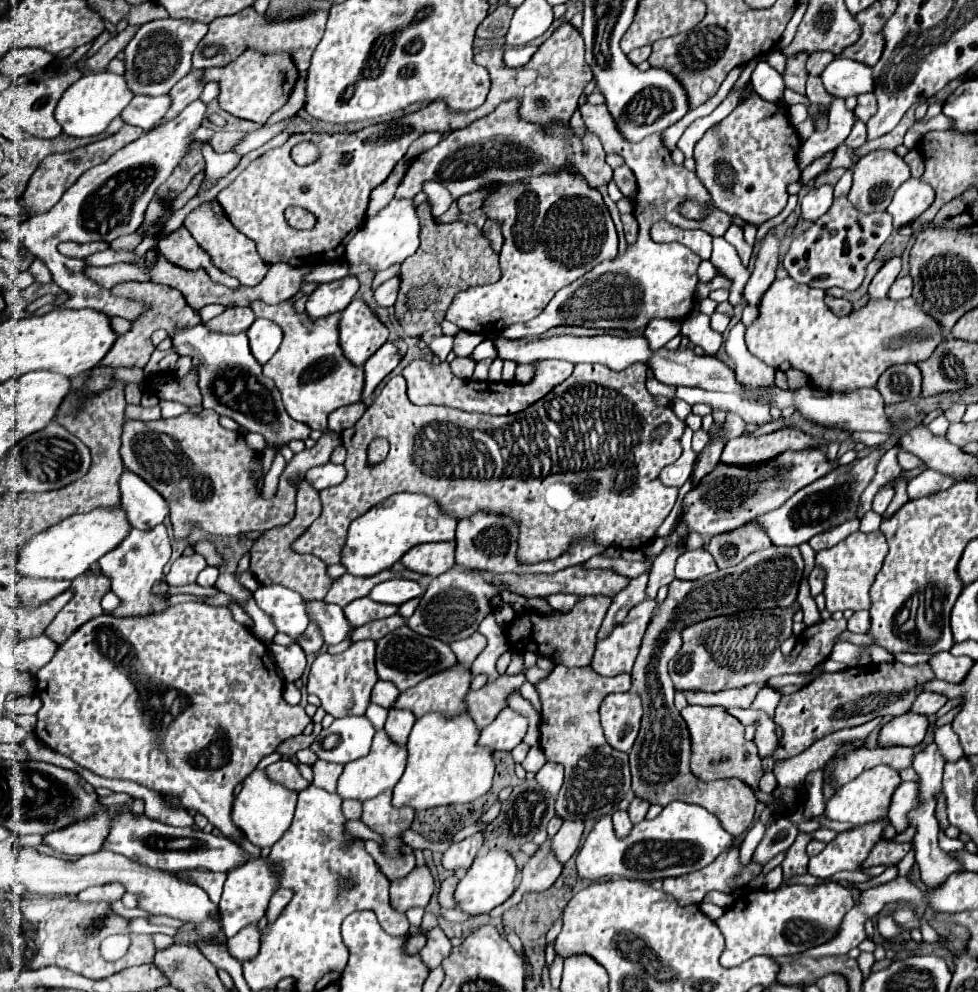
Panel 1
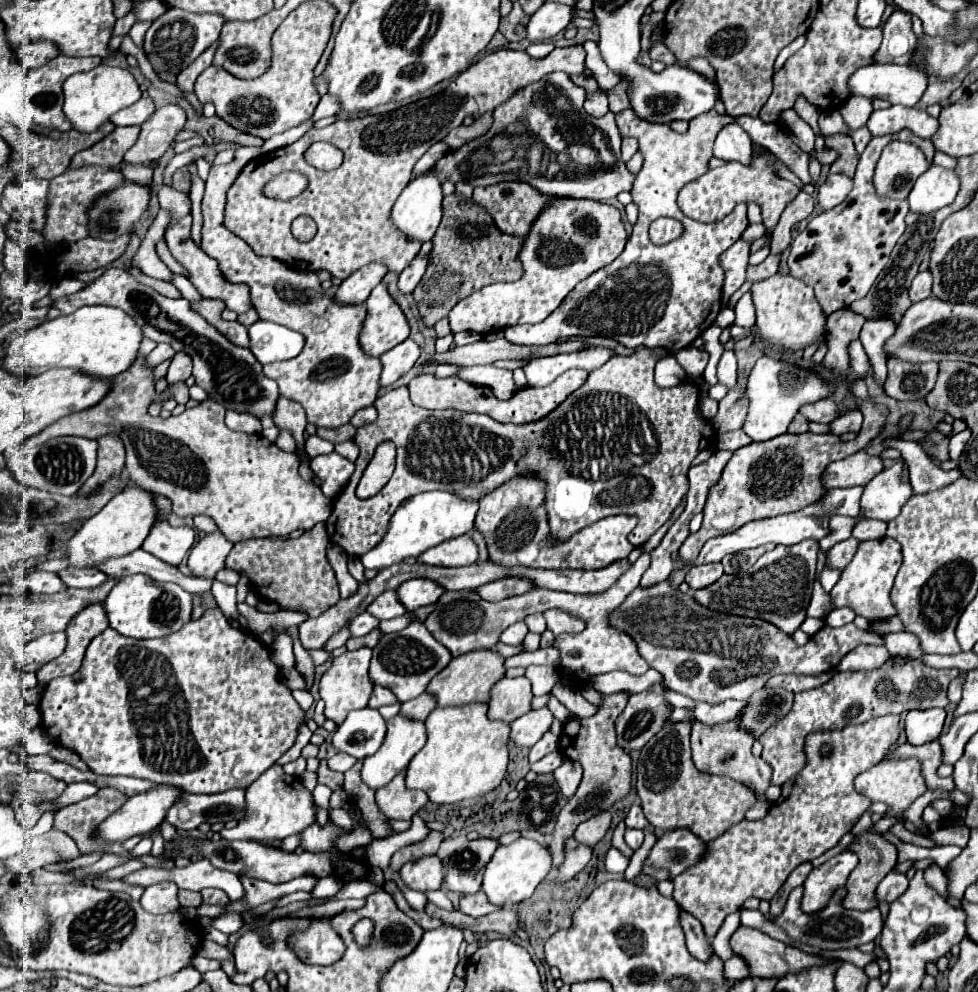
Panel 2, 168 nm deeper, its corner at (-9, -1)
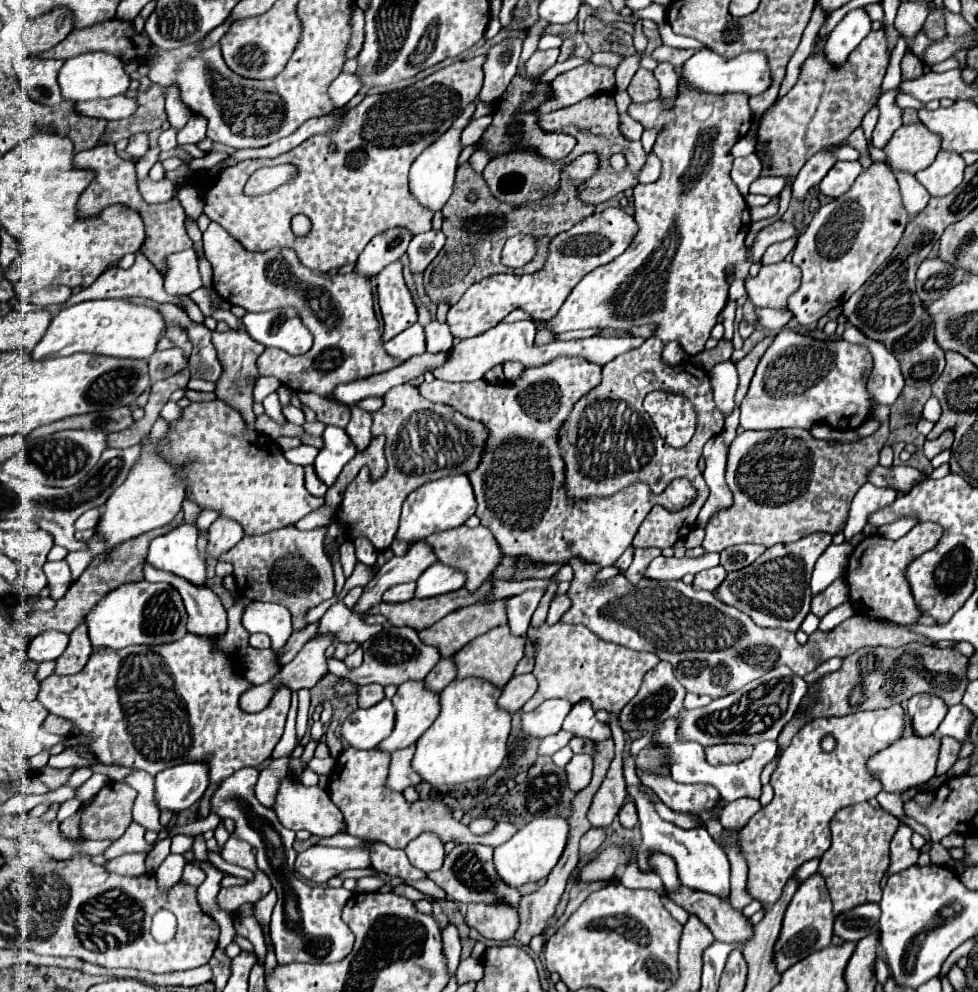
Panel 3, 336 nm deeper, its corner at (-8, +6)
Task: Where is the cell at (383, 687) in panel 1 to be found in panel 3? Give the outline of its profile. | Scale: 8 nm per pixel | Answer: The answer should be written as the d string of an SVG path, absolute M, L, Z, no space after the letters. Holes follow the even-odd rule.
M376 683L376 685L364 685L358 689L358 705L360 707L372 707L376 703L380 703L384 699L384 689Z

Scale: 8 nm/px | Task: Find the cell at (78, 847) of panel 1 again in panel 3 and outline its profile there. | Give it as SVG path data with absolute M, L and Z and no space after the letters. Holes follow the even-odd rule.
M182 763L156 775L154 797L160 811L186 811L200 801L208 787L208 767L202 763Z

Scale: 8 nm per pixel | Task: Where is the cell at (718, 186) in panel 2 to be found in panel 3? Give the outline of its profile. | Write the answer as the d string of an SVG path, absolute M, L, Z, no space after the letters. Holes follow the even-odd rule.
M772 197L768 205L761 207L750 208L750 218L751 222L757 222L762 219L773 217L777 214L779 209L780 197Z

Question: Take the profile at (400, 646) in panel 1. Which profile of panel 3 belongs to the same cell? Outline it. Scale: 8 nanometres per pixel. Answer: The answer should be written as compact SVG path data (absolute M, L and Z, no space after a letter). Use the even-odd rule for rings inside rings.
M388 627L380 635L374 635L364 643L364 663L356 669L346 669L346 665L338 659L328 659L328 671L332 671L336 677L348 677L358 685L368 683L380 683L380 685L402 685L404 681L422 681L432 667L440 661L440 651L436 647L428 647L418 637L418 631L412 627Z

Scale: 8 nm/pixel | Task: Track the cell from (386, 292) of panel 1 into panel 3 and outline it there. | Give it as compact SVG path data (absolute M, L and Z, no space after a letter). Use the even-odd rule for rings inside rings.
M428 231L412 237L412 243L408 245L408 259L410 259L410 271L412 273L422 273L428 263L438 255L442 249L446 237L442 231Z

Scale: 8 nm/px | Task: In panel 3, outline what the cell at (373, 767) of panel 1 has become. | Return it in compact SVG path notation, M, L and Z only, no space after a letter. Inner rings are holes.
M422 681L402 683L398 693L392 697L392 705L396 709L394 731L388 739L376 745L376 749L384 753L394 753L414 745L416 739L434 723L440 711L438 695L428 691Z

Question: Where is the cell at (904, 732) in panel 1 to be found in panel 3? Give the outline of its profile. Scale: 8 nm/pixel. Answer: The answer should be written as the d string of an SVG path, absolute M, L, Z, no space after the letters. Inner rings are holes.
M914 695L908 701L908 715L912 719L912 727L916 735L928 737L934 735L938 725L946 715L946 705L940 697L934 695Z

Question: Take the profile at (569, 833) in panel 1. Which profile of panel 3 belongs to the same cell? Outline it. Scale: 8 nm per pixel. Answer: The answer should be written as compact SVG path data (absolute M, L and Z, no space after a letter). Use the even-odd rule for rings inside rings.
M612 713L609 714L609 717L609 726L615 743L614 761L602 781L602 787L594 795L592 807L588 811L590 825L602 827L602 829L606 829L614 821L614 817L618 815L618 811L626 799L626 781L624 781L622 758L625 746L624 733L619 725L618 717Z

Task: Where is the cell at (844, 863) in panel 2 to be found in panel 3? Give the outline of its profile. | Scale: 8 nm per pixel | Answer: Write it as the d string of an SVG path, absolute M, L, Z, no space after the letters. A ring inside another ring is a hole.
M814 873L802 885L798 887L796 895L792 897L786 915L784 915L784 925L780 939L776 943L776 967L780 973L784 973L788 967L798 963L800 959L808 957L814 951L820 951L830 945L832 941L832 923L834 923L834 913L832 913L832 903L828 897L828 887L824 883L824 875Z

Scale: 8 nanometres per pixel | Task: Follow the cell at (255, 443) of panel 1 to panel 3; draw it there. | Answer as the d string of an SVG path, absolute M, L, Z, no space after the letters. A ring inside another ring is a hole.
M260 377L256 381L256 387L254 387L254 403L262 403L264 397L274 393L278 387L280 387L278 379L274 379L274 377Z

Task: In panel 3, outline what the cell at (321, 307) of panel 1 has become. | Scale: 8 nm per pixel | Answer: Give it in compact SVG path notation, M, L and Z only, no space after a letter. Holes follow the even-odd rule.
M402 227L388 229L380 235L376 235L366 245L366 249L360 253L360 257L354 265L354 273L362 275L366 279L376 277L384 267L398 261L406 253L410 239L412 239L412 235Z

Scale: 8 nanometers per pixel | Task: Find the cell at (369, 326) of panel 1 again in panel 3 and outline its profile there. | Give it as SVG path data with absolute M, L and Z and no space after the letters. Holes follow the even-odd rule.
M390 263L380 275L376 275L378 289L378 305L384 319L382 341L390 341L404 329L416 323L416 307L412 303L412 295L406 289L402 279L402 263Z

